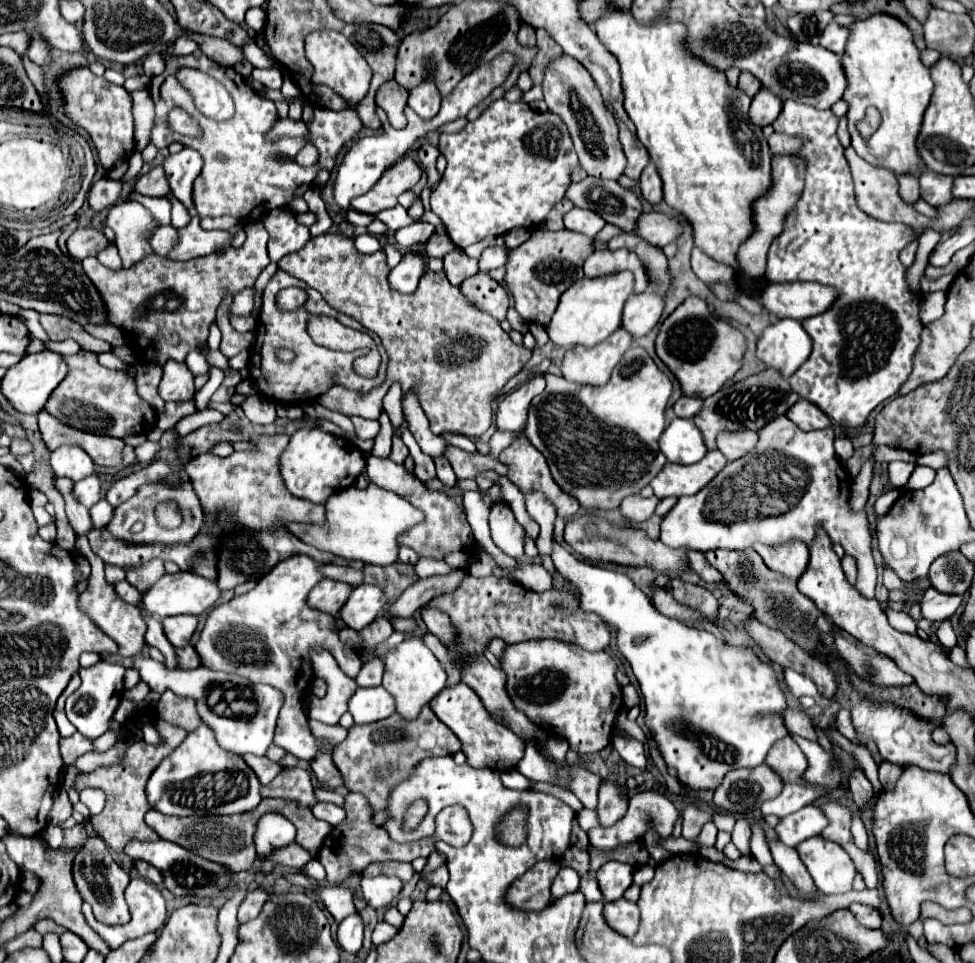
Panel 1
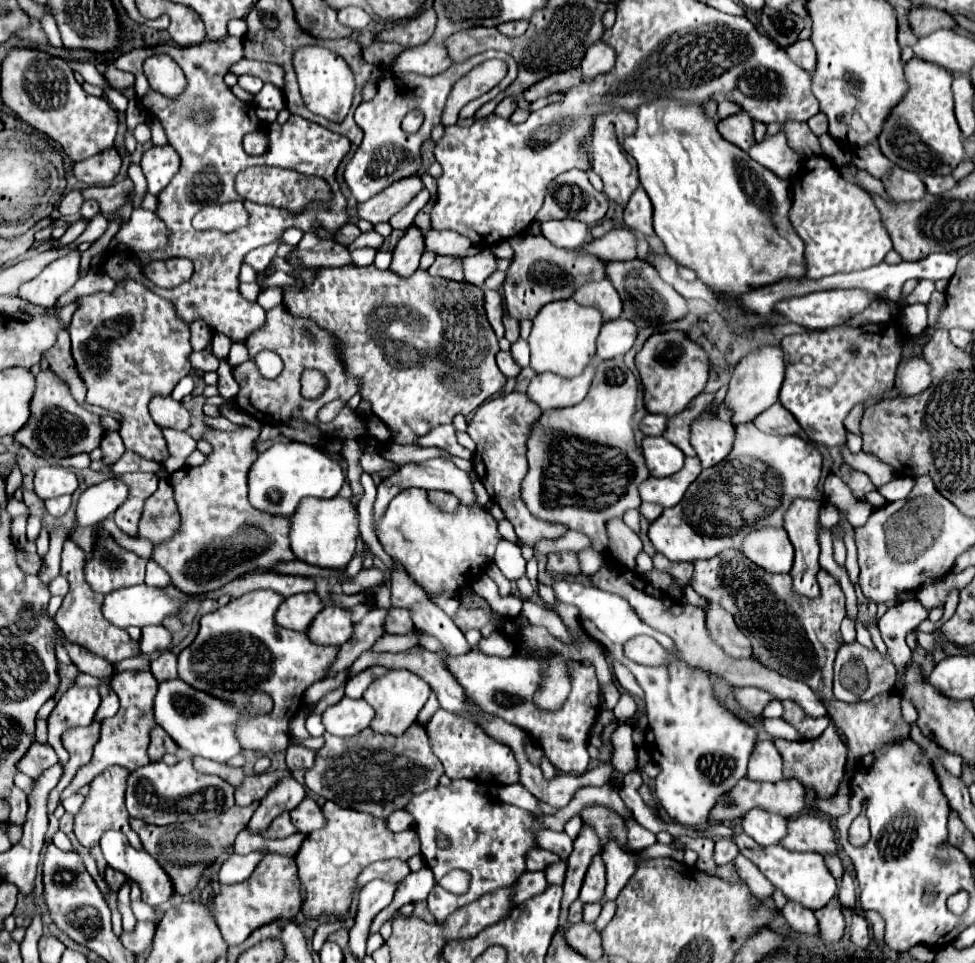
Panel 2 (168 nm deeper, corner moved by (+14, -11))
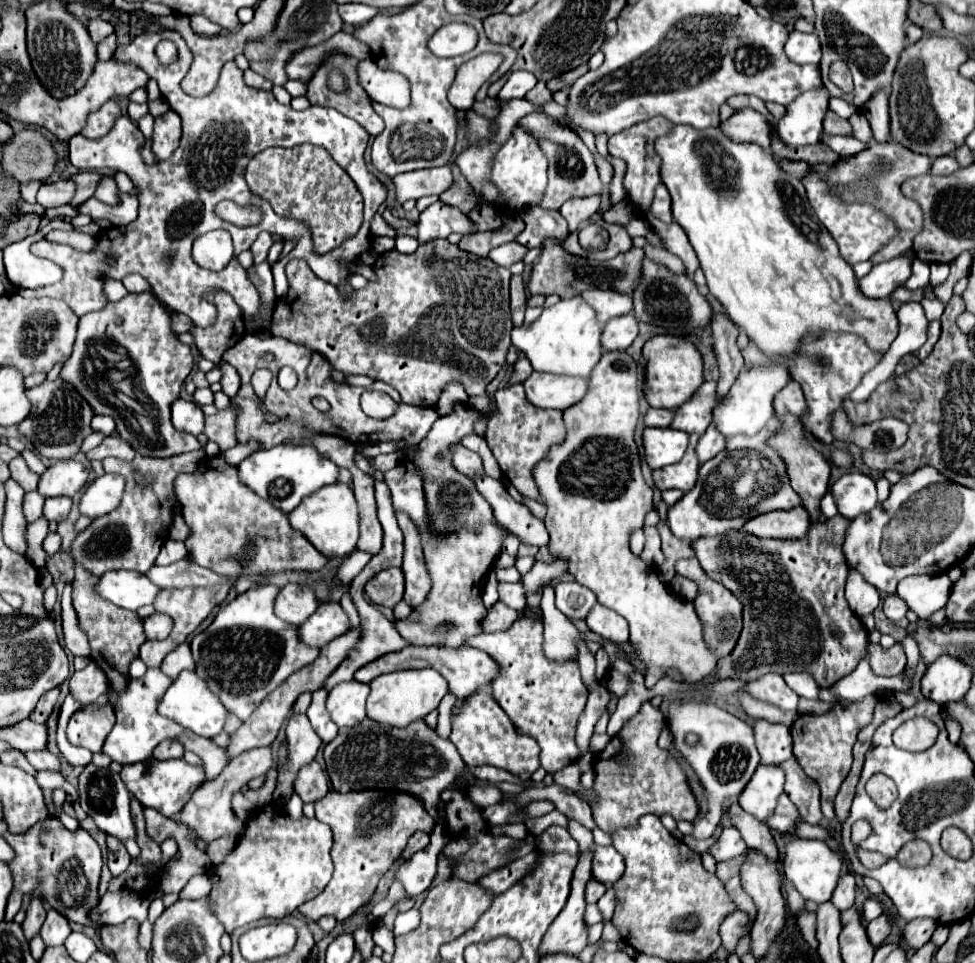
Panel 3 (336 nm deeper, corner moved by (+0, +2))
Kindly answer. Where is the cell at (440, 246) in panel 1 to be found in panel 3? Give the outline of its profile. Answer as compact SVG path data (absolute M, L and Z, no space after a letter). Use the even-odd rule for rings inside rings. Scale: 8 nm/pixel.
M509 241L509 243L503 243L495 249L489 251L489 259L495 263L495 265L501 265L501 267L509 267L517 261L521 261L525 257L527 249L523 245L519 245L517 241Z

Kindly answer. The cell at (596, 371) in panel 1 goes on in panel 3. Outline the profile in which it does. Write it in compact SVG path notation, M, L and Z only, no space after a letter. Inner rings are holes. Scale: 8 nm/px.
M533 371L523 381L527 399L543 409L567 409L587 393L589 379Z

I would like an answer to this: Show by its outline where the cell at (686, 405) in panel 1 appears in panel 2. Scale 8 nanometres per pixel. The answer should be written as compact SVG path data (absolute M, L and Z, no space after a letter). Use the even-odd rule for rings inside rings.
M647 414L641 420L639 428L641 428L641 432L645 436L661 436L665 432L665 428L667 428L667 418L661 416L661 414Z

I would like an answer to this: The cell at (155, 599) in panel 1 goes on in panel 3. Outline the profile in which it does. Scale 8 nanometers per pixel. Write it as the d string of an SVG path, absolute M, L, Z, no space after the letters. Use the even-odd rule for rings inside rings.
M107 571L107 575L99 579L97 591L103 599L129 611L153 605L161 593L161 589L151 583L147 575L137 571Z

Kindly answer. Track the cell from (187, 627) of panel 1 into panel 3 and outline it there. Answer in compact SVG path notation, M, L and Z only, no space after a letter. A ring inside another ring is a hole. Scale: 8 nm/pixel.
M153 613L151 617L143 619L143 623L147 639L167 639L173 629L173 619L169 619L169 615L163 613Z

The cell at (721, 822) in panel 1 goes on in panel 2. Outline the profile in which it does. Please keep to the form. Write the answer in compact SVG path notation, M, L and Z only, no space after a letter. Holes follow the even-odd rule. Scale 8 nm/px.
M739 834L733 840L739 846L739 852L743 856L747 856L771 880L771 884L787 896L787 900L799 902L801 906L805 906L809 910L819 910L837 894L837 882L831 876L831 872L827 870L821 854L789 852L781 846L765 846L763 848L757 842L753 842L747 834Z

